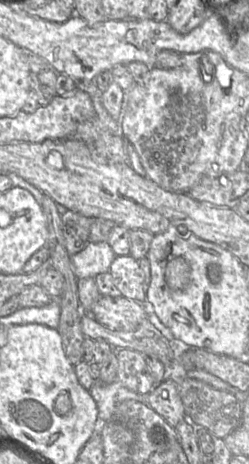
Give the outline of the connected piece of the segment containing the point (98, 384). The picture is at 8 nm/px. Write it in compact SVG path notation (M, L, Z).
M96 379L89 391L97 404L100 424L113 419L114 409L122 401L135 400L148 405L148 394L136 393L118 380L107 384Z

